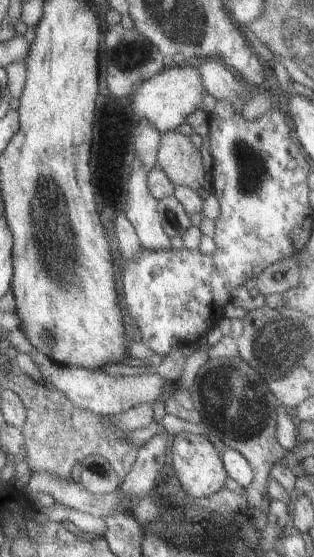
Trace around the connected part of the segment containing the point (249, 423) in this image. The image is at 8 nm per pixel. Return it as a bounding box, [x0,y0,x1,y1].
[190,356,289,513]

